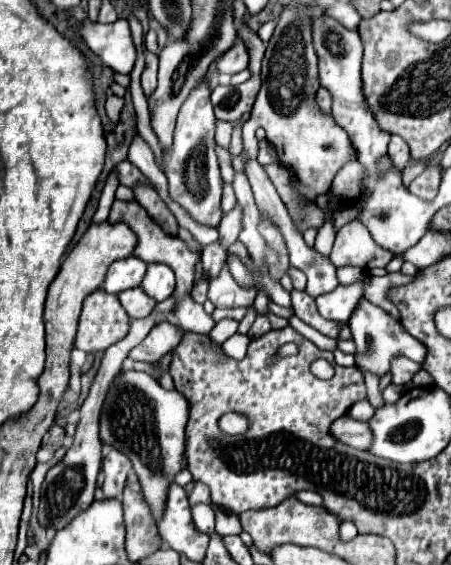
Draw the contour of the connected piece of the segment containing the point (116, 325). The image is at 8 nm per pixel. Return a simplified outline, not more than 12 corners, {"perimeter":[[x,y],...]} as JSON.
{"perimeter":[[99,288],[83,302],[75,348],[105,350],[131,318]]}

